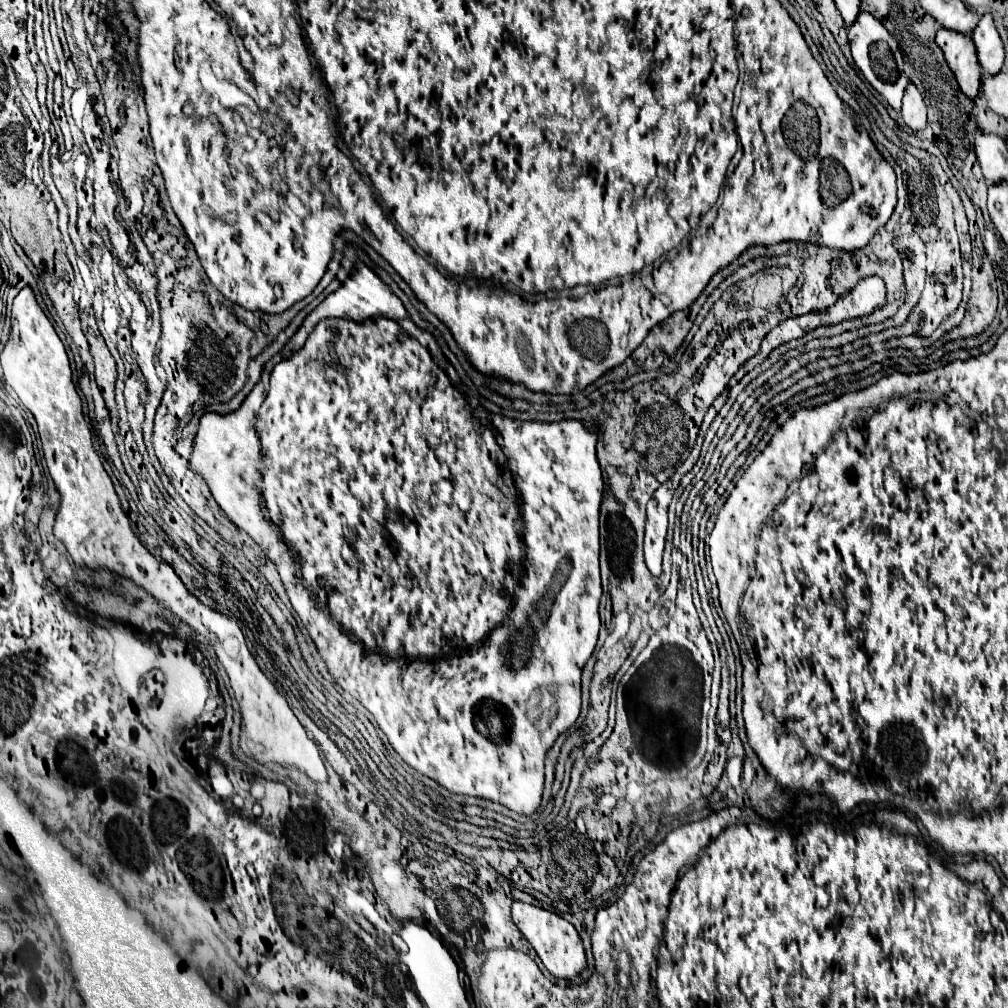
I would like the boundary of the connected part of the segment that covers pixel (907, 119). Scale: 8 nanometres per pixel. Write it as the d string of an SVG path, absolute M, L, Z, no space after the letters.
M908 82L906 90L904 90L900 114L904 118L904 124L914 132L918 132L926 126L926 104L924 104L920 90L912 82Z

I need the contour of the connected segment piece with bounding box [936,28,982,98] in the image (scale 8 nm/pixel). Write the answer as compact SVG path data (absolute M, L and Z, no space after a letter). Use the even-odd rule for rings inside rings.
M938 30L936 34L936 44L946 56L946 62L950 70L954 72L960 90L968 98L976 98L980 90L980 80L982 80L982 70L976 58L976 48L970 36L958 34L952 30Z

